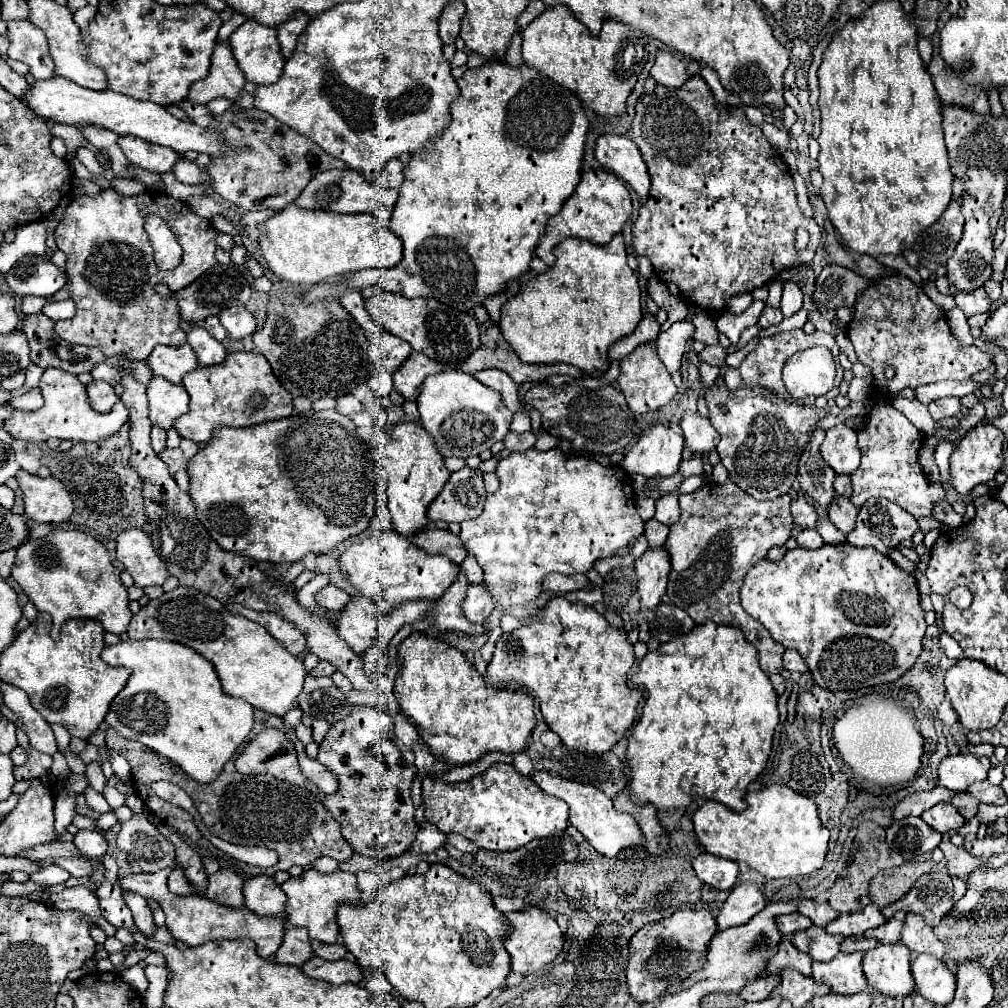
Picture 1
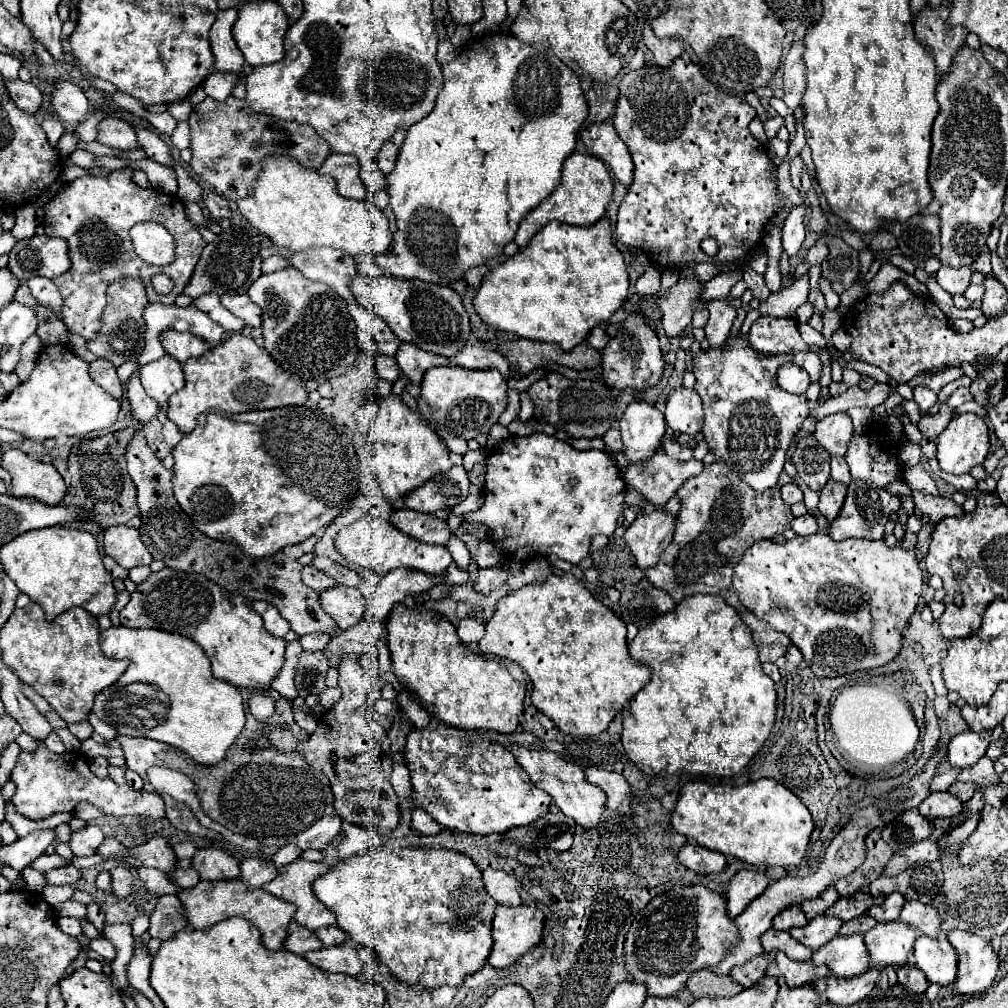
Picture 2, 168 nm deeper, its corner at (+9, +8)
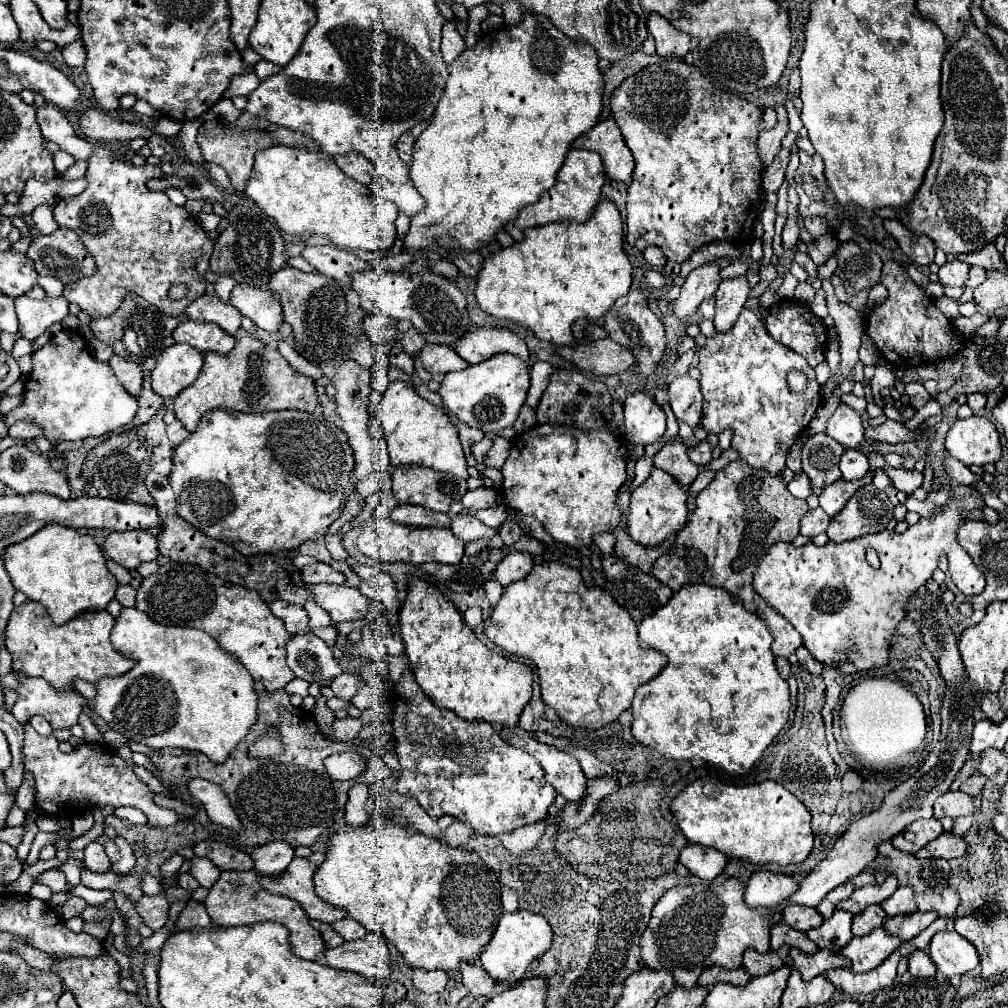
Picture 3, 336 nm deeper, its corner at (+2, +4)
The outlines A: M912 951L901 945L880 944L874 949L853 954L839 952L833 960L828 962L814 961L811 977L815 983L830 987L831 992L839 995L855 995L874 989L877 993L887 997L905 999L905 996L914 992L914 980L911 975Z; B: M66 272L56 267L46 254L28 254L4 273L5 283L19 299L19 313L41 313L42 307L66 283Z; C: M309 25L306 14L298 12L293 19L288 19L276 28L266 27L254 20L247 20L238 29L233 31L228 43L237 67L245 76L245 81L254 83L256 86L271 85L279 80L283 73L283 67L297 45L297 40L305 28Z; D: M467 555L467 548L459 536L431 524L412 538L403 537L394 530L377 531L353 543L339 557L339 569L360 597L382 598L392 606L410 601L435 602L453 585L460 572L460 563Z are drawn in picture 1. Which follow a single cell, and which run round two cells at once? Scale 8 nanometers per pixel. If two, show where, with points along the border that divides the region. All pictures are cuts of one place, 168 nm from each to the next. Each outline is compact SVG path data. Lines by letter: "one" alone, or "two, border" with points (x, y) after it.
A: two, border (864, 954), (861, 959), (861, 967), (869, 989)
B: two, border (48, 298), (27, 294), (19, 299)
C: two, border (276, 28), (276, 38), (285, 60)
D: two, border (412, 538), (422, 550), (445, 555), (459, 566)

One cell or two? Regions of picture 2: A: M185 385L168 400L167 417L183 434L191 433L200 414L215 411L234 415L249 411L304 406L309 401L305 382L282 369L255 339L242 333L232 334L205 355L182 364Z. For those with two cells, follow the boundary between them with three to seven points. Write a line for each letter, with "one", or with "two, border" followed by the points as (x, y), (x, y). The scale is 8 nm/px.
A: one

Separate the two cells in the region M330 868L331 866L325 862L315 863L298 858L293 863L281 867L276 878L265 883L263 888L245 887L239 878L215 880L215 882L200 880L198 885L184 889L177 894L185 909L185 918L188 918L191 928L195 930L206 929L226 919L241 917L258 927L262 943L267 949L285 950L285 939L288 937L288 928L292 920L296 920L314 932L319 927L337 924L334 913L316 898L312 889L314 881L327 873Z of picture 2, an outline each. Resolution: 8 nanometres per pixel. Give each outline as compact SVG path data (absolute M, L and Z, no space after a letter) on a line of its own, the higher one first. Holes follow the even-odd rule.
M298 858L294 860L293 863L281 867L280 872L278 872L276 875L276 878L269 883L265 883L263 888L267 893L271 893L280 899L284 899L284 901L287 901L287 903L294 903L297 911L296 914L294 914L293 920L296 920L301 925L304 925L304 927L307 929L315 932L319 927L329 927L329 925L337 924L334 913L329 911L329 909L316 898L316 895L314 895L312 889L314 881L321 875L327 873L330 868L331 866L327 865L325 862L315 863Z
M239 878L215 880L215 882L200 880L198 885L184 889L177 894L185 909L185 918L188 918L191 928L195 930L206 929L226 919L241 917L258 927L262 943L267 949L285 950L284 944L288 937L288 928L297 911L294 903L287 903L284 899L267 893L264 888L245 887Z

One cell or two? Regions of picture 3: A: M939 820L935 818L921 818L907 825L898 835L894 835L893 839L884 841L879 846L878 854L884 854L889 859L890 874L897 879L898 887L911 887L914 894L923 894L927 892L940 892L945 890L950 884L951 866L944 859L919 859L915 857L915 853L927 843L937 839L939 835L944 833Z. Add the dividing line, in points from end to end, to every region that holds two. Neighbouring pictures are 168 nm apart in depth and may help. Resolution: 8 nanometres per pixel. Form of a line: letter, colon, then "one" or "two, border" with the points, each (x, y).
A: two, border (890, 840), (899, 850), (914, 854)

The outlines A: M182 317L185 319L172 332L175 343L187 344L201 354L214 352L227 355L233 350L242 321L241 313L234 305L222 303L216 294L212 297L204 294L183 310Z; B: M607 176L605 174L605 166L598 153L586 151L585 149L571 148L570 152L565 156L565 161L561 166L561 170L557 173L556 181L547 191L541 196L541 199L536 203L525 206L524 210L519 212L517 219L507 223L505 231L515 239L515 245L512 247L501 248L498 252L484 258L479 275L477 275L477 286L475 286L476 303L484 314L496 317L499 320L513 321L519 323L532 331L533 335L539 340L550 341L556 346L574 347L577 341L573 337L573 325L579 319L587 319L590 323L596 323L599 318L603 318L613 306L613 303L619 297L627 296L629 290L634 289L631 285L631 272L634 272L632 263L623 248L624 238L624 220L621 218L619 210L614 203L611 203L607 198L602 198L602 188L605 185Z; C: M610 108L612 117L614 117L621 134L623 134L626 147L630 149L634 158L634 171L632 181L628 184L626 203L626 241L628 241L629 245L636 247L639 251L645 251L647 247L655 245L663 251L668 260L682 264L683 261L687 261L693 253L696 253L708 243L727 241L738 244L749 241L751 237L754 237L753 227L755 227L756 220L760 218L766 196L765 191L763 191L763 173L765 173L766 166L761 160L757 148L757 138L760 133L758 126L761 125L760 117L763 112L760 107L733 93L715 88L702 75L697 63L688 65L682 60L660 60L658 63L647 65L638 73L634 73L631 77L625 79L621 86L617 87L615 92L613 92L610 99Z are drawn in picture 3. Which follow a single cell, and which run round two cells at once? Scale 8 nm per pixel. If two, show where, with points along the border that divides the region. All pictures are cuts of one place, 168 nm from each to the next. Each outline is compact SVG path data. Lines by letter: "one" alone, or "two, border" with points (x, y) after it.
A: two, border (185, 319), (196, 322), (213, 322), (234, 338)
B: two, border (602, 198), (587, 220), (579, 222), (565, 219), (531, 226), (516, 242)
C: one

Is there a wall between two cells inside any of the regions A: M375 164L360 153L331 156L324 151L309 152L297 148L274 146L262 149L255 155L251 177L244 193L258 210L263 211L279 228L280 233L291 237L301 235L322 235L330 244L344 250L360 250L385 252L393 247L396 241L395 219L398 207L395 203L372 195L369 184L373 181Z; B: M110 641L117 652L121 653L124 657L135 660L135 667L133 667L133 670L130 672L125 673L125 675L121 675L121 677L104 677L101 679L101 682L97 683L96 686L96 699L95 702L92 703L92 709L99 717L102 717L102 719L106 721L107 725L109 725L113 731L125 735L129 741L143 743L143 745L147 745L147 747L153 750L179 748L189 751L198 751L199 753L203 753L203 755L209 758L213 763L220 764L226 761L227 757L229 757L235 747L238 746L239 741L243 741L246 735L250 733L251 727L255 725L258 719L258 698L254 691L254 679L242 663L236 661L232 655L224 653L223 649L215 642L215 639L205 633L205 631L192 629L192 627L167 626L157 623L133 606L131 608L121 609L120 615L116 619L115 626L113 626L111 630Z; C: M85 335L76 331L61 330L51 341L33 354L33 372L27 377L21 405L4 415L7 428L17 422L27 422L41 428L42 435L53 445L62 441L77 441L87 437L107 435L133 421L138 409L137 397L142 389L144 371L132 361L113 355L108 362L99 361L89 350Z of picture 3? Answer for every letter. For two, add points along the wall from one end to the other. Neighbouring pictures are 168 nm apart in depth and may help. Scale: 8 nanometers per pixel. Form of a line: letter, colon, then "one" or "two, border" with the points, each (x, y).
A: two, border (334, 156), (333, 161), (342, 172), (367, 186)
B: one
C: two, border (108, 362), (110, 371), (118, 380), (119, 385), (135, 398)

